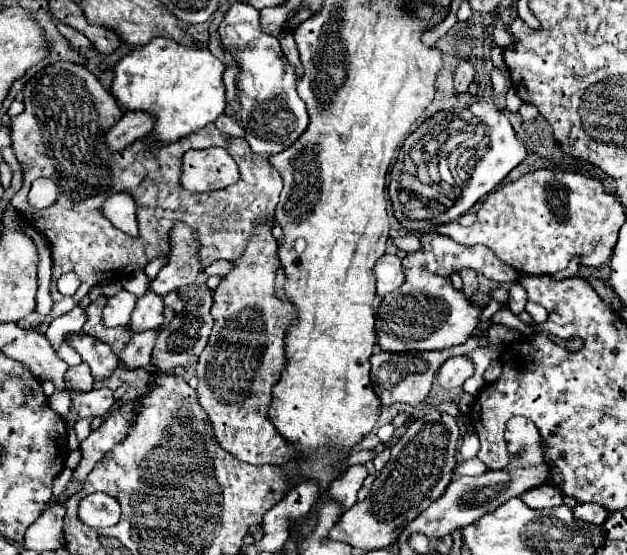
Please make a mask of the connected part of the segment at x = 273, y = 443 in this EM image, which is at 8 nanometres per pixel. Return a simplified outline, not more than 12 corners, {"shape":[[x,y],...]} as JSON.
{"shape":[[273,218],[221,278],[197,394],[223,450],[297,458],[267,418],[293,306]]}

